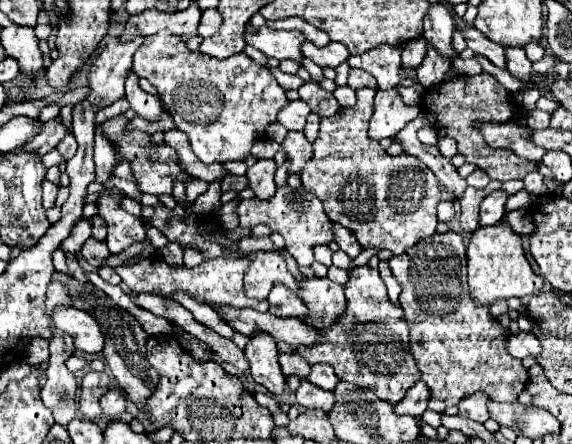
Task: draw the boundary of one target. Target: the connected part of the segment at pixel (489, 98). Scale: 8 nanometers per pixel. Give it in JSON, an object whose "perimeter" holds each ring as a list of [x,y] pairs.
{"perimeter":[[[482,72],[478,76],[458,76],[458,80],[452,80],[450,84],[438,84],[438,88],[428,88],[424,92],[424,98],[426,108],[438,116],[440,126],[446,126],[448,136],[458,142],[458,152],[466,158],[466,162],[472,162],[482,168],[492,180],[522,180],[526,172],[534,170],[534,162],[516,156],[512,150],[490,148],[484,142],[482,134],[474,130],[474,120],[506,122],[510,118],[520,116],[520,108],[510,102],[510,92],[488,72]]]}

